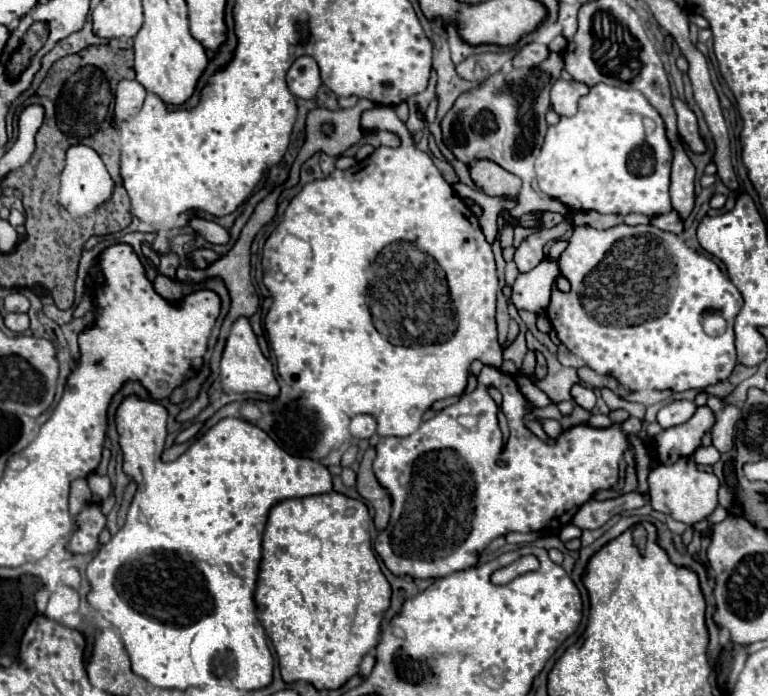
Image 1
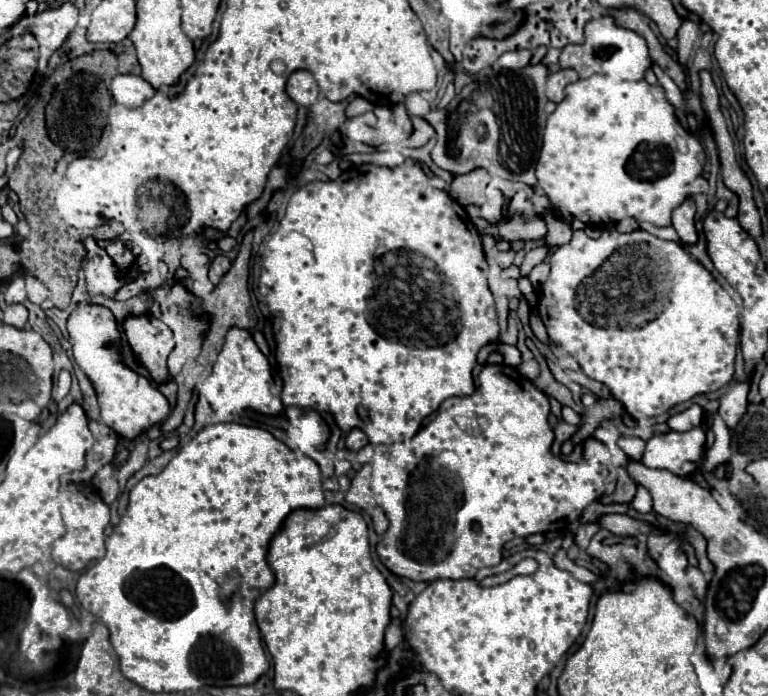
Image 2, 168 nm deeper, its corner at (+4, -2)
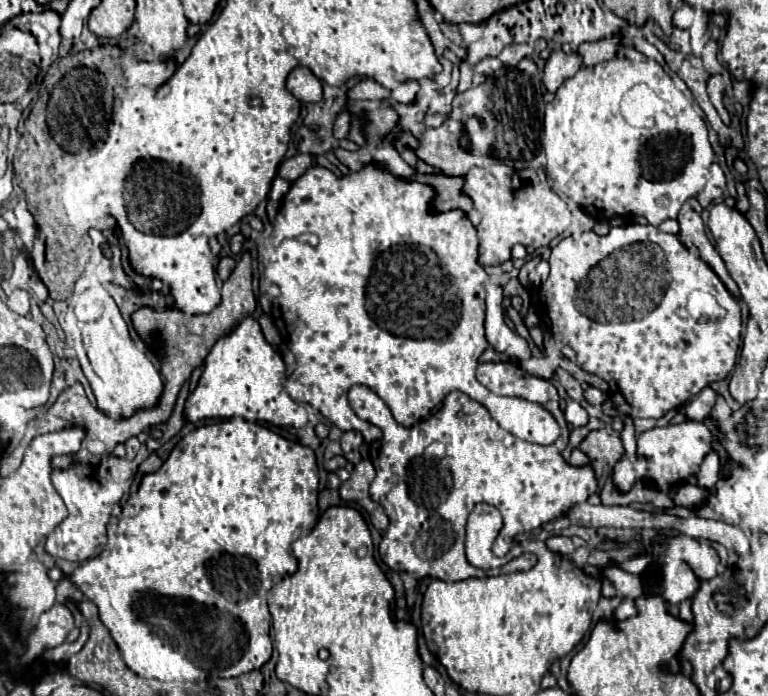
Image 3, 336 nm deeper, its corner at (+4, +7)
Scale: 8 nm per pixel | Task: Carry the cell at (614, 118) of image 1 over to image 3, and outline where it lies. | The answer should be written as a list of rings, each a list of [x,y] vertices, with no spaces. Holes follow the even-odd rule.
[[[614,58],[602,64],[596,64],[592,68],[580,68],[578,74],[574,78],[568,78],[568,82],[564,82],[558,92],[556,98],[546,104],[546,114],[544,114],[544,154],[548,158],[548,166],[546,172],[552,180],[552,190],[564,198],[566,202],[574,202],[576,206],[580,206],[590,218],[594,220],[610,220],[614,216],[644,216],[648,220],[648,224],[658,226],[662,220],[666,218],[678,218],[678,212],[682,208],[682,204],[700,194],[710,178],[710,166],[714,162],[714,150],[708,142],[708,124],[702,116],[696,114],[692,102],[676,88],[674,80],[664,72],[664,68],[654,62],[654,60],[642,60],[642,62],[632,62],[626,58]]]

